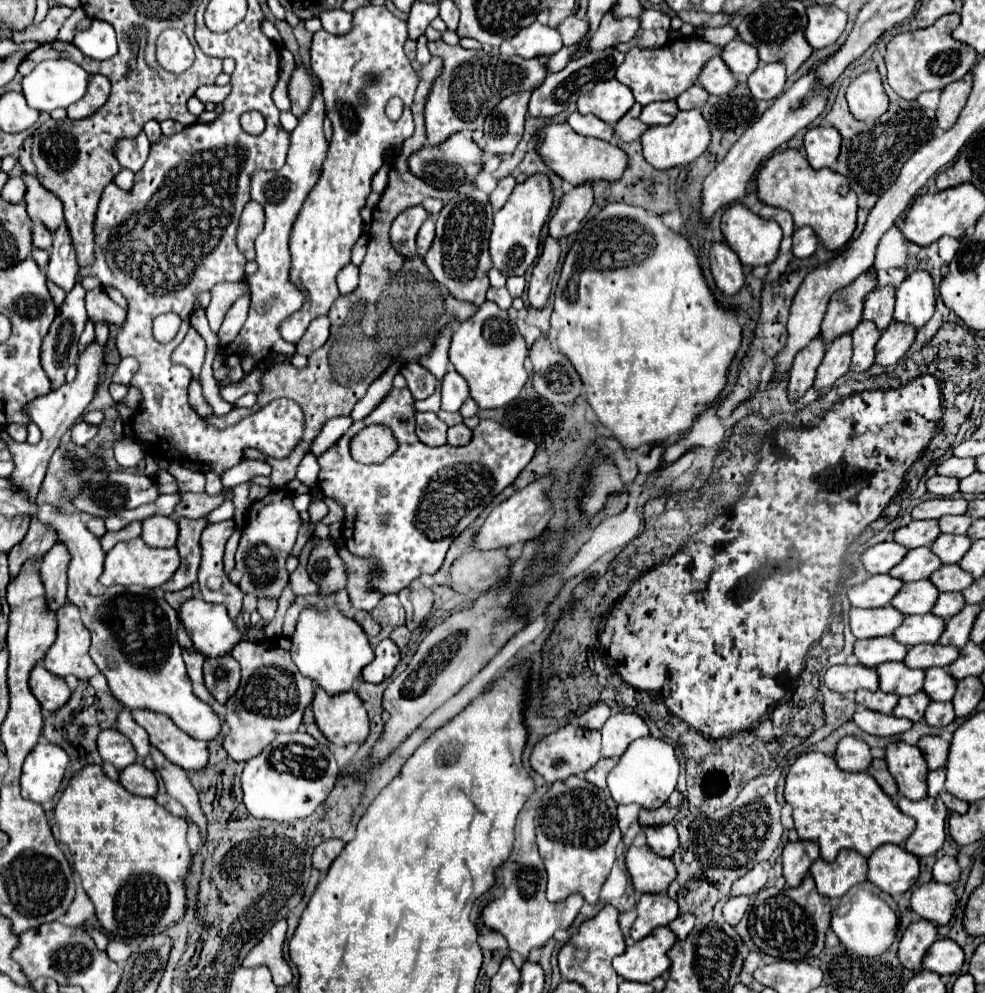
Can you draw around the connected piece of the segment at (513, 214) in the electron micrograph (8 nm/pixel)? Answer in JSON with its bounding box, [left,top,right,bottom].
[490,175,552,277]

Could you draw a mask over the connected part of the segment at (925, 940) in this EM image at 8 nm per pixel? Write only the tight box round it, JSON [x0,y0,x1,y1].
[898,919,936,971]

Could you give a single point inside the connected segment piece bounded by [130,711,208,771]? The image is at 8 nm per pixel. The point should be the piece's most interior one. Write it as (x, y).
(179, 747)

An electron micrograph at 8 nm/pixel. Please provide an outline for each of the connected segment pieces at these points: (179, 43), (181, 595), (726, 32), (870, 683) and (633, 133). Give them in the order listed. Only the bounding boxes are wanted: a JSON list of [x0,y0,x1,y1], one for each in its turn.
[[156,31,192,71],[164,587,192,609],[694,25,736,47],[824,663,878,693],[614,103,648,143]]

